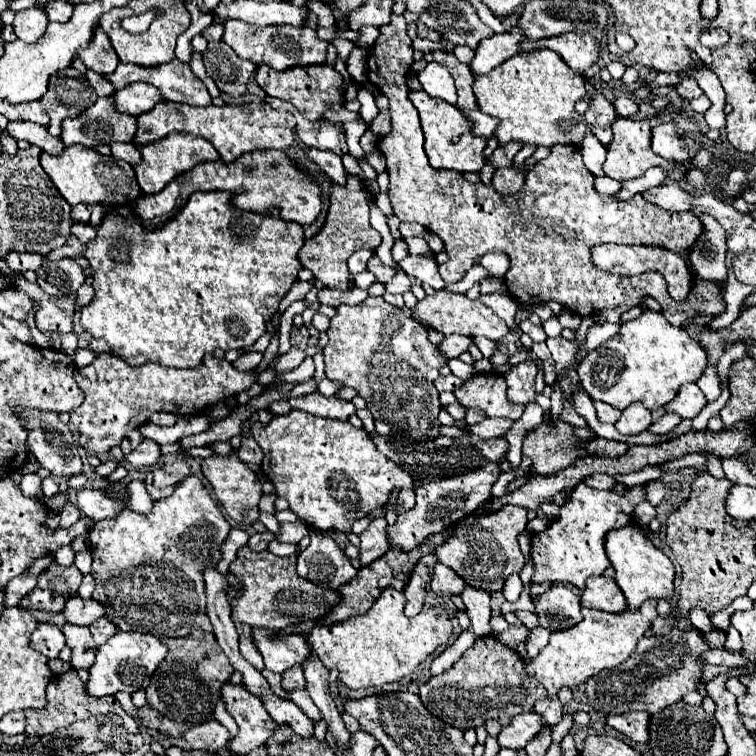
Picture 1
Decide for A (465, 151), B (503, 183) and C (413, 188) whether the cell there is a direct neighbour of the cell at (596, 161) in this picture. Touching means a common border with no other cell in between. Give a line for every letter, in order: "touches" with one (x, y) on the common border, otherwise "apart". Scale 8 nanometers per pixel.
A: apart
B: apart
C: touches (583, 162)

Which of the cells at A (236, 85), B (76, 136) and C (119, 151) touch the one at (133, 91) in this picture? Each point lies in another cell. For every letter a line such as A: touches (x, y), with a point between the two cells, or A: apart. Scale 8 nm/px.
A: apart
B: touches (120, 111)
C: apart

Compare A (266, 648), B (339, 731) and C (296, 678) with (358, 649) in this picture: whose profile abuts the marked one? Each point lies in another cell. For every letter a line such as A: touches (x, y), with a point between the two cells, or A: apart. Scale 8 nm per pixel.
A: touches (309, 644)
B: touches (320, 660)
C: apart

